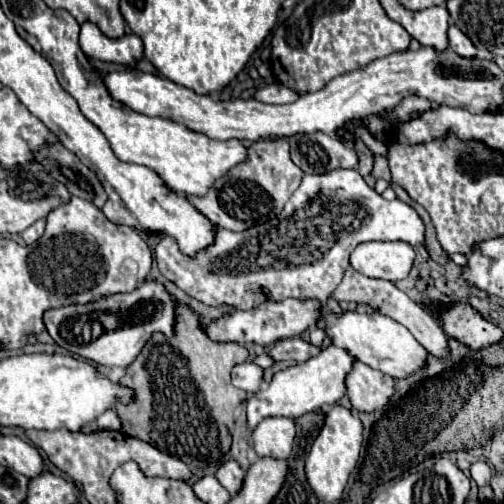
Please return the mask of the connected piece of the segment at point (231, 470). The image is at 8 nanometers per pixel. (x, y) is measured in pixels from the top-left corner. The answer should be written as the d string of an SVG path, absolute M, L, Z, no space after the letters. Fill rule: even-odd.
M227 461L227 463L221 465L221 469L217 469L215 477L219 479L219 483L221 483L231 495L235 495L235 493L241 489L241 483L243 483L245 473L241 471L241 467L239 467L235 461Z

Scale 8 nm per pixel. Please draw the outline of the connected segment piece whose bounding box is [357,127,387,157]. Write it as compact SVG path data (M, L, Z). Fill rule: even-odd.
M357 127L357 135L374 154L387 157L386 146L375 139L365 128Z

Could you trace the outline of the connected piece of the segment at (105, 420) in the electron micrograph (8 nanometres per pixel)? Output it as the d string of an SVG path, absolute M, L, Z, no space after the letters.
M111 407L103 415L99 415L97 425L101 431L123 431L123 423L121 423L115 407Z

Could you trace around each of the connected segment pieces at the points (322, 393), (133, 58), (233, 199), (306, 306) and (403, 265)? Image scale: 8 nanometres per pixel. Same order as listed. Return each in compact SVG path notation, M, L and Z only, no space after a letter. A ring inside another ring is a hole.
M327 345L321 349L315 357L307 359L305 363L297 363L293 367L287 367L273 375L273 381L257 391L247 401L247 423L249 429L253 429L261 419L277 415L277 417L299 417L305 413L311 413L313 409L321 409L323 405L335 405L345 393L345 377L351 371L351 365L355 363L355 357L347 353L347 349L339 349L337 345Z
M93 23L81 25L79 45L87 57L125 65L127 69L135 69L137 61L143 59L143 41L137 35L127 33L121 39L107 39Z
M259 139L247 147L247 161L219 177L203 197L189 195L187 201L191 201L191 205L209 221L215 221L229 231L245 231L253 225L253 219L265 219L265 213L279 213L299 187L301 177L303 171L289 157L287 139Z
M285 299L279 303L267 301L267 303L253 307L249 311L235 311L229 317L223 317L219 321L211 321L209 325L205 325L205 331L213 341L235 341L235 343L251 341L257 345L271 347L279 339L297 337L305 329L317 325L319 309L323 309L323 303L315 301L315 299Z
M371 241L355 247L351 253L351 267L367 277L399 281L411 271L413 259L413 247L403 241Z

